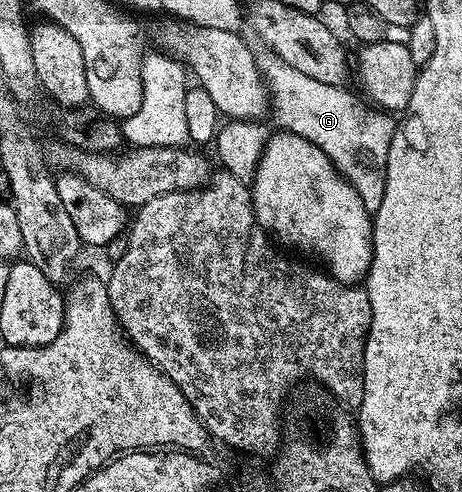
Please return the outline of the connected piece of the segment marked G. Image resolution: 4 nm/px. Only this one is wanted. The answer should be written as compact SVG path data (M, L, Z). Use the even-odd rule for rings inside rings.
M289 73L293 77L293 85L297 85L297 97L289 97L289 105L285 109L293 109L293 128L288 132L299 135L319 147L329 157L330 164L343 177L353 190L361 197L365 208L375 211L383 199L383 187L385 186L385 172L387 171L387 155L391 147L393 133L399 128L398 122L392 121L392 116L386 112L370 109L367 111L351 94L348 88L339 85L319 83L319 79L311 79L311 75L302 73Z

